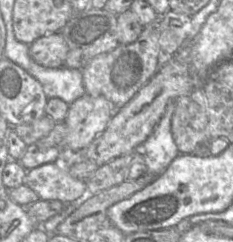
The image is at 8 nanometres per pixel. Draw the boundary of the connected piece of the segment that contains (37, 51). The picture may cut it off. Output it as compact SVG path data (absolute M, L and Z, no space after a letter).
M60 32L47 34L29 45L32 60L46 68L64 66L67 52L67 43Z

